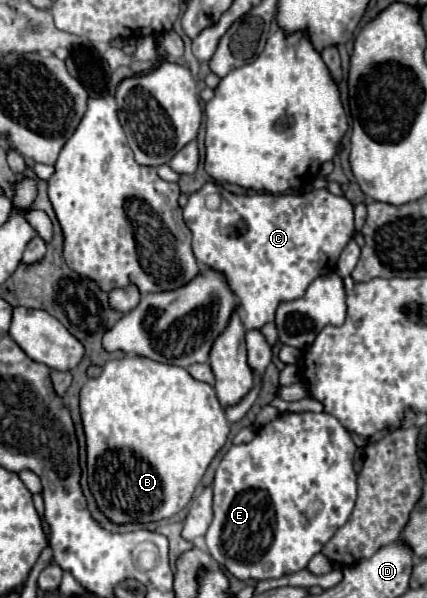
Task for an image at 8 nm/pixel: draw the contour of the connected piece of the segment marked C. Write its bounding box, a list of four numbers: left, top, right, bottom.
[184,183,354,331]

